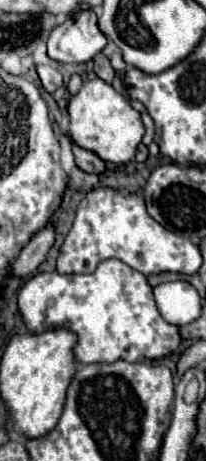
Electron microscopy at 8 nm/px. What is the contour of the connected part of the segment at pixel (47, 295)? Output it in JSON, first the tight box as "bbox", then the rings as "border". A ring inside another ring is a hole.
{"bbox":[19,259,181,363],"border":[[[115,259],[103,261],[97,267],[97,271],[89,275],[61,275],[53,271],[53,273],[39,273],[31,277],[19,291],[19,311],[23,315],[27,329],[35,335],[41,333],[41,325],[45,329],[65,327],[73,331],[77,335],[77,343],[73,349],[77,363],[115,363],[119,359],[137,361],[145,357],[161,359],[173,353],[181,343],[179,327],[169,325],[159,315],[147,279],[139,271],[131,269],[129,265],[123,265],[123,261],[115,261]]]}

